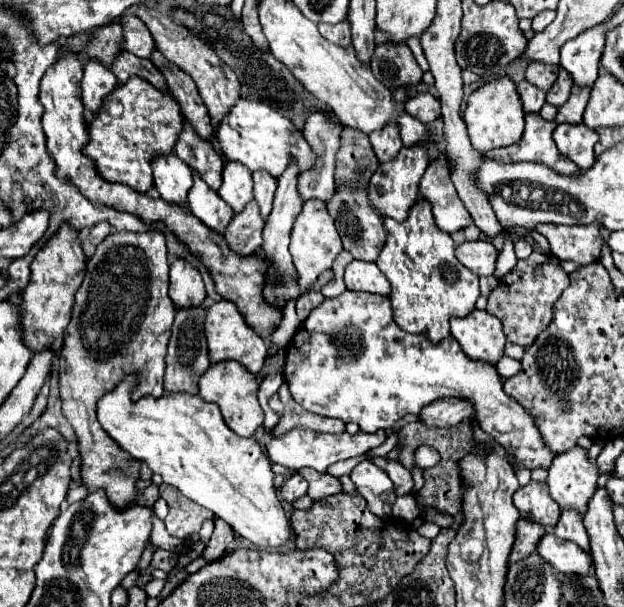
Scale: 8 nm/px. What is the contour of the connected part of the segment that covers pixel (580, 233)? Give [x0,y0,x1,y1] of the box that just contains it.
[535,222,603,264]

